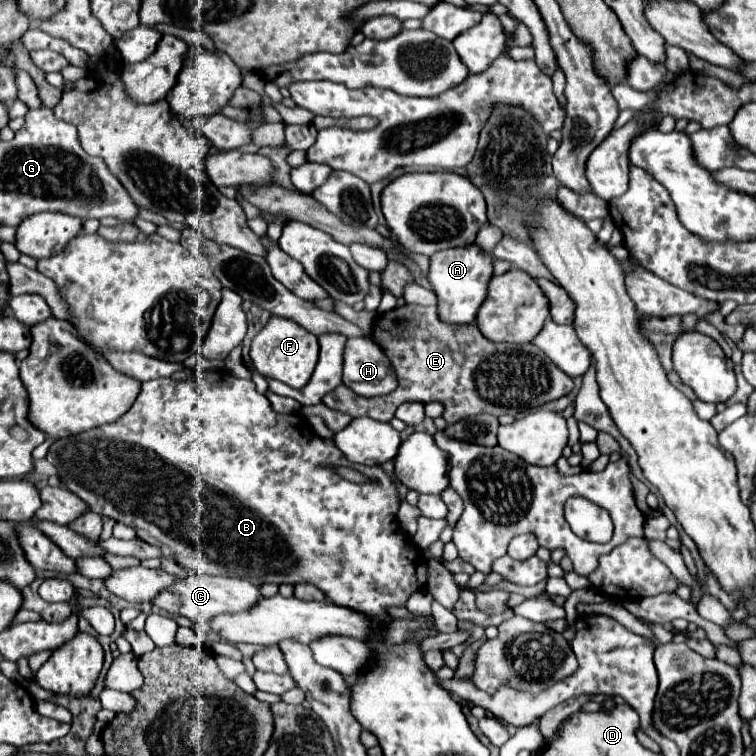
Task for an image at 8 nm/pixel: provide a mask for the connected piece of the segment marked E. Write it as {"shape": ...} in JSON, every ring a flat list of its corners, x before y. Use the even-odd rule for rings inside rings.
{"shape":[[405,304,401,308,385,312,385,314,377,316,377,322,373,328,373,338,377,338,377,342,385,350,387,358,391,360,391,364,399,376,399,388,389,396,361,398,361,396,353,394,353,390,349,390,345,384,341,384,323,398,323,404,329,406,331,410,349,414,353,418,369,416,379,422,391,422,397,406,403,402,441,402,445,408,443,418,447,420,447,424,453,424,453,422,459,422,461,418,481,414,481,412,489,412,495,416,503,416,503,414,521,416,535,408,541,408,543,404,547,404,551,400,557,400,557,398,569,394,575,388,573,380,563,370,557,370,557,366,553,366,549,362,549,358,545,358,545,354,541,354,541,350,537,350,537,346,533,346,531,342,529,344,489,342,481,334,481,330,475,322,471,322,471,324,441,322,439,314,437,314,437,306]]}

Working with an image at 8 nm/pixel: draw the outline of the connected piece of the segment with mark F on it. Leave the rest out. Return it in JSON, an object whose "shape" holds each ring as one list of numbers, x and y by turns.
{"shape":[[271,316,271,320,265,324,265,328,253,338,251,344,251,362,257,368,257,372,265,378,279,380,291,388,303,388,317,364,319,358,319,340,315,334,309,334,303,326,297,326,297,322]]}

